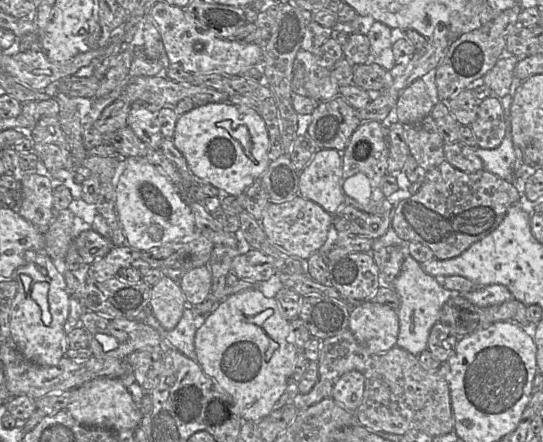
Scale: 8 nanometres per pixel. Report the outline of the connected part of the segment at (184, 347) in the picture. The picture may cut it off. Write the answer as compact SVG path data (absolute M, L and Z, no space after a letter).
M186 304L181 320L173 330L165 332L164 340L169 347L192 360L196 360L195 335L201 319L204 318L197 318L192 307Z

